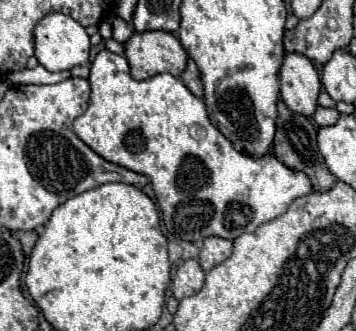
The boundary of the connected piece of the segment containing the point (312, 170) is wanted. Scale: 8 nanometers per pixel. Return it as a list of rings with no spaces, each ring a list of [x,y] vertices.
[[[282,98],[278,100],[276,136],[274,136],[274,142],[272,142],[274,156],[280,158],[286,166],[306,172],[308,178],[312,180],[314,190],[328,190],[328,188],[332,188],[336,184],[338,178],[334,178],[334,174],[330,174],[330,170],[324,164],[324,158],[322,158],[322,154],[318,150],[318,144],[316,144],[316,130],[318,130],[318,126],[314,126],[314,120],[310,116],[296,114],[282,102]]]

